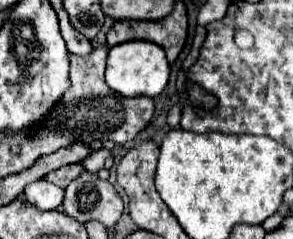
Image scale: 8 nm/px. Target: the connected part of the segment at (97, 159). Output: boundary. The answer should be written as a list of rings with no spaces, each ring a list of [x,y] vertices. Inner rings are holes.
[[[99,148],[97,152],[93,152],[93,154],[83,162],[86,172],[96,174],[103,168],[103,162],[105,162],[109,156],[111,156],[111,150],[107,150],[107,148]]]

